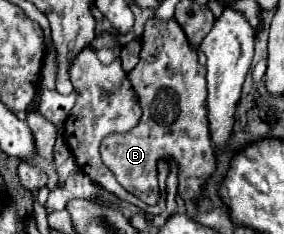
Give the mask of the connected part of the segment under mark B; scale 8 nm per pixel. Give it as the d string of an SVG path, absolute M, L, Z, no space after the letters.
M151 16L145 22L143 32L143 50L141 60L135 70L129 72L129 80L133 84L133 90L139 96L143 116L135 128L123 134L107 136L105 142L101 142L101 158L105 166L109 166L121 186L125 186L133 196L141 198L147 205L155 205L161 194L157 179L157 160L173 156L179 164L179 196L185 198L187 212L195 212L195 198L201 196L205 178L209 178L215 172L215 152L209 136L209 120L207 120L207 82L205 82L205 66L197 62L197 52L185 38L185 32L181 32L181 26L175 18L161 20L157 16Z

